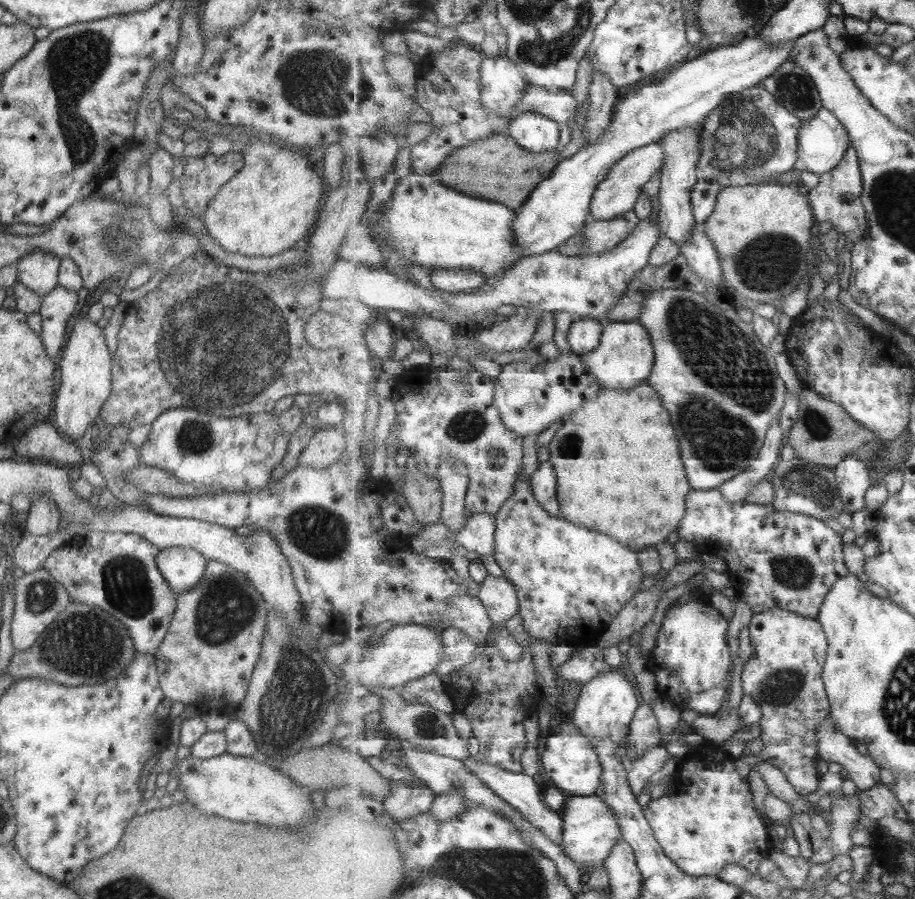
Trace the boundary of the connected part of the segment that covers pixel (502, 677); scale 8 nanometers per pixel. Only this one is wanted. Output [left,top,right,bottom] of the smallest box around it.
[446,644,543,772]

